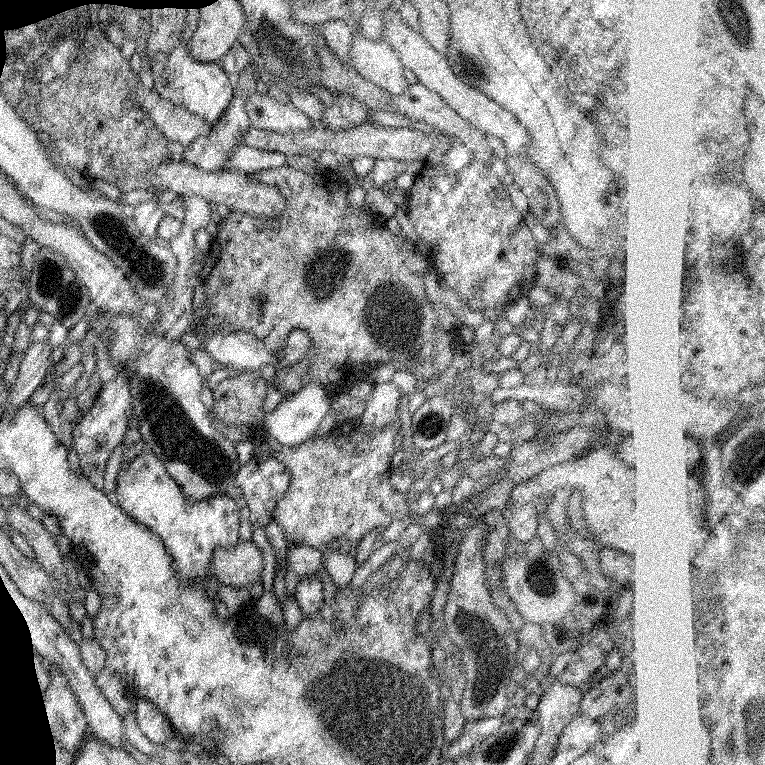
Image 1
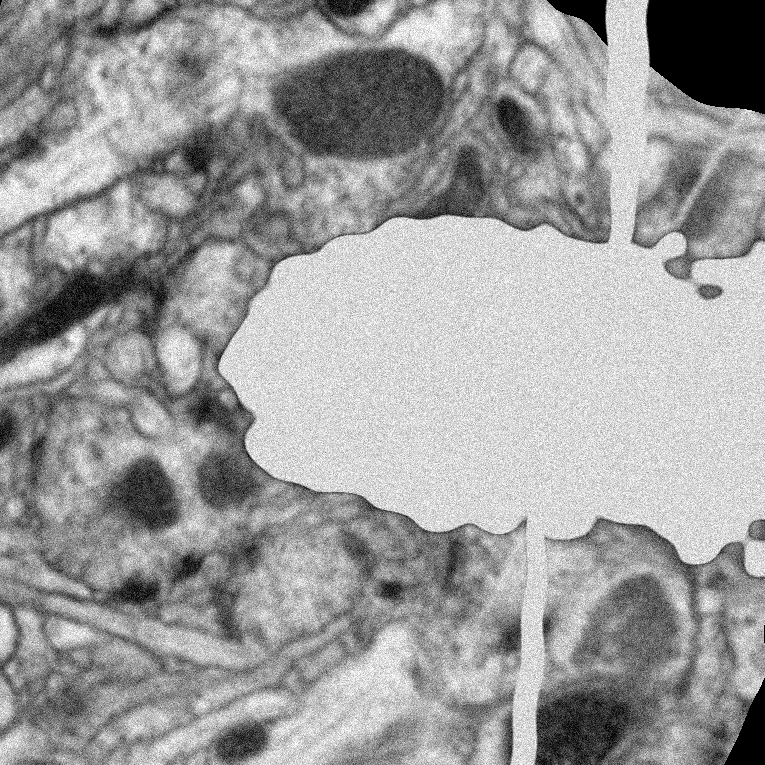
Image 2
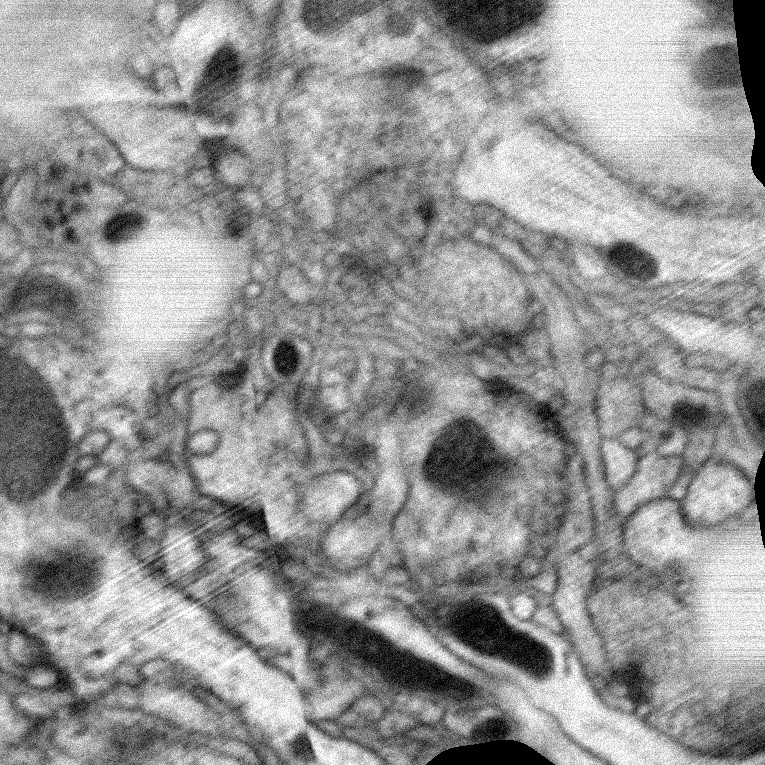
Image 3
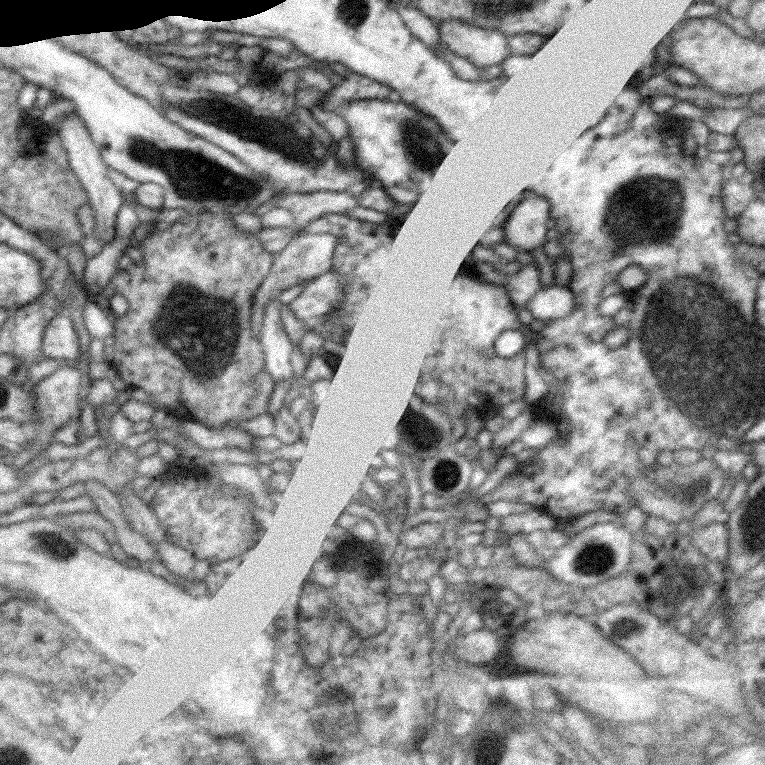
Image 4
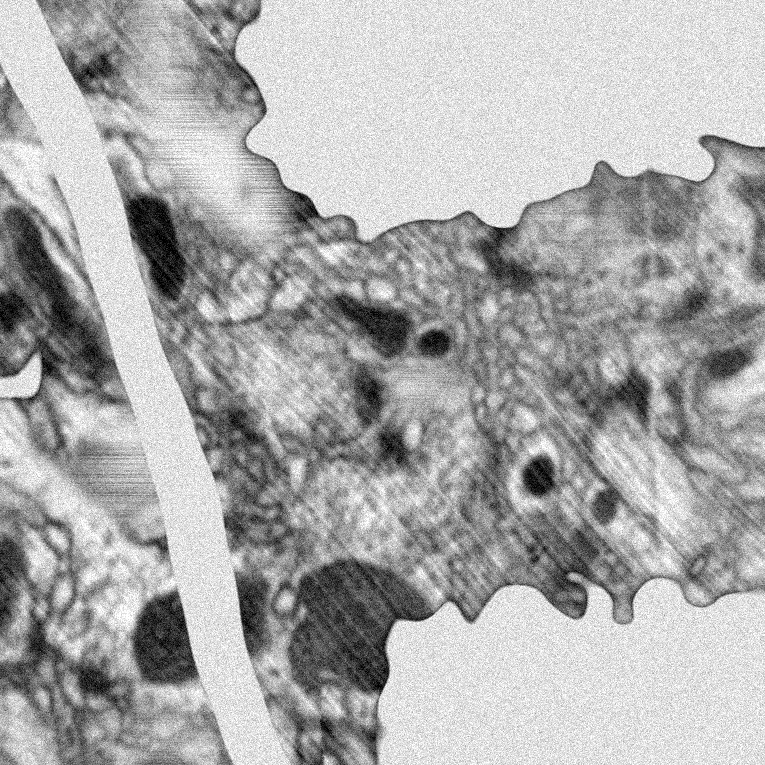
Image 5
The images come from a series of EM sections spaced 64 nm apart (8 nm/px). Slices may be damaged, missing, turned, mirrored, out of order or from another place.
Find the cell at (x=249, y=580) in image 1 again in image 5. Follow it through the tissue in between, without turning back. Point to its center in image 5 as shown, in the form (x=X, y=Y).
(x=152, y=522)

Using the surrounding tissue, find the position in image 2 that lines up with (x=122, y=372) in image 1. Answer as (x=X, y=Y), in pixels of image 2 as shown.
(x=9, y=336)

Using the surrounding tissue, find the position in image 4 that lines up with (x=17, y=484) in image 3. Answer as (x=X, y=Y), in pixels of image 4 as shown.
(x=689, y=294)

